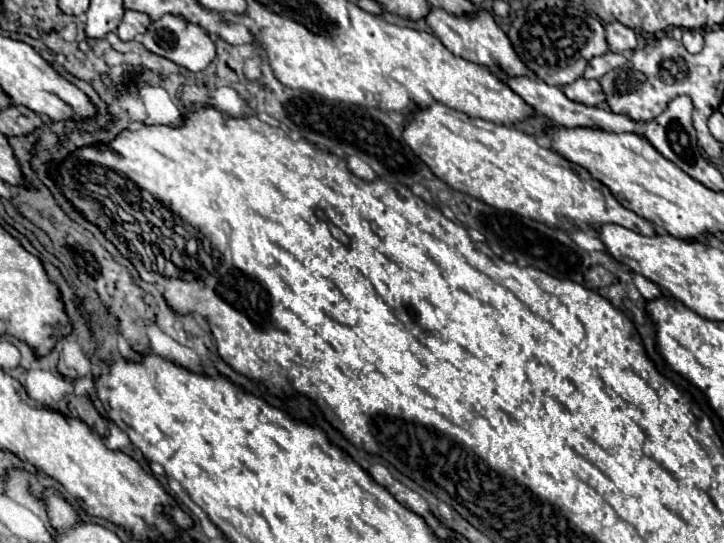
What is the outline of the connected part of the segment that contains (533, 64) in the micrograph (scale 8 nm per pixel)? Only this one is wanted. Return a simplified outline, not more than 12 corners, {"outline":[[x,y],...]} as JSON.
{"outline":[[526,10],[514,52],[552,86],[574,82],[608,50],[584,10]]}

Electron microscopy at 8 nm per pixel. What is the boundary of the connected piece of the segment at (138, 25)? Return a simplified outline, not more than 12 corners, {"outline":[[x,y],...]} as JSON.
{"outline":[[126,10],[118,26],[120,40],[134,40],[146,32],[150,18]]}

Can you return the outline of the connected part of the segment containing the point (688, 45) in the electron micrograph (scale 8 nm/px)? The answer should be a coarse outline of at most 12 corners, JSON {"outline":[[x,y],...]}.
{"outline":[[684,29],[682,42],[690,54],[698,54],[704,46],[703,36]]}

